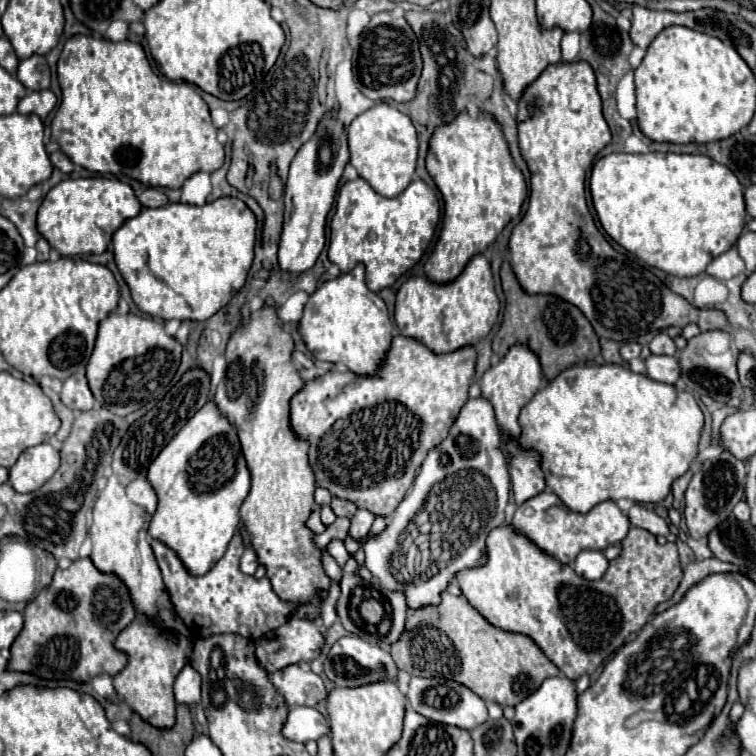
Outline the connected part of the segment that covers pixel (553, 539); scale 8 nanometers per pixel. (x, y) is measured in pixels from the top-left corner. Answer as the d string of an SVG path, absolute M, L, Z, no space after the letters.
M543 491L517 507L511 519L511 527L517 533L525 535L543 553L555 557L563 565L571 565L583 549L591 547L595 551L603 551L609 545L621 543L629 531L629 519L619 511L619 507L613 501L599 503L589 513L583 515L569 511L553 491Z

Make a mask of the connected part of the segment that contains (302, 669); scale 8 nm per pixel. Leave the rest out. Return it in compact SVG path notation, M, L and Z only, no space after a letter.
M289 665L271 675L271 683L279 689L279 695L289 707L307 705L315 707L327 697L325 685L319 675L315 675L307 665Z

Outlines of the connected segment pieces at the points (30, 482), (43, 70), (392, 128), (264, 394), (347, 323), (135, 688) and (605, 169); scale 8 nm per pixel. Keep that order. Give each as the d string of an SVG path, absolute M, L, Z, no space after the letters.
M49 443L29 447L9 469L9 481L15 491L31 493L53 477L55 469L59 469L59 461L59 451Z
M27 57L19 63L17 69L17 79L29 89L29 91L43 91L49 89L49 81L51 81L51 71L49 65L45 61L45 57Z
M365 97L364 100L365 107L369 105L371 109L357 115L349 125L351 165L379 195L391 199L403 193L403 189L407 189L407 185L413 181L419 151L417 131L411 123L411 117L401 113L391 103L381 101L372 107L372 99Z
M263 305L257 313L249 317L249 323L245 327L239 327L231 335L227 343L225 359L229 367L225 379L217 385L215 405L227 417L227 421L231 421L231 425L237 429L243 457L251 473L251 491L241 505L241 521L251 537L251 547L257 553L259 565L265 565L267 579L271 581L273 591L279 595L279 599L295 605L293 617L319 621L321 619L319 593L329 589L331 579L323 569L323 561L321 561L323 549L315 545L315 533L305 525L313 511L315 477L307 463L307 447L309 447L307 441L297 439L289 427L289 399L303 387L303 381L295 365L291 363L291 351L293 351L291 333L283 329L275 313L275 307Z
M357 265L353 271L325 281L307 301L299 331L303 343L315 359L345 363L357 375L371 375L383 361L391 339L393 323L389 319L383 299L365 285L365 267Z
M135 617L133 623L125 627L115 641L115 649L127 655L127 667L113 677L113 687L117 695L121 695L123 701L141 715L143 721L157 729L169 729L175 723L173 683L179 671L189 663L191 643L193 639L161 631L143 617Z
M611 153L593 165L589 189L605 233L643 263L677 277L703 273L715 257L737 243L745 227L744 187L725 165L705 155Z

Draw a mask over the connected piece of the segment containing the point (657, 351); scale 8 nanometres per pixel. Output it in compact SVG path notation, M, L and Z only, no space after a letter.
M665 331L655 335L655 339L649 343L649 347L651 347L653 355L675 355L677 353L677 347L675 347L673 339Z

